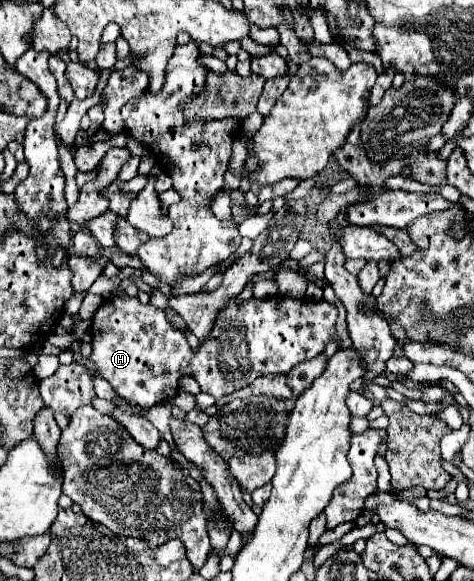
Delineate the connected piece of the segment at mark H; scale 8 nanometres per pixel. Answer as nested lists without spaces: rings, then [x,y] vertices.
[[[117,295],[111,301],[105,301],[93,317],[91,361],[97,365],[99,373],[111,383],[111,387],[125,401],[137,401],[137,405],[143,407],[153,407],[173,399],[177,393],[177,383],[183,375],[197,377],[203,393],[221,399],[223,395],[229,395],[235,389],[243,389],[251,385],[257,377],[263,377],[267,373],[289,373],[293,365],[323,353],[325,343],[329,341],[329,337],[335,335],[335,319],[337,319],[337,309],[327,301],[289,299],[289,297],[251,299],[243,305],[237,305],[237,301],[229,301],[227,309],[219,313],[209,341],[201,343],[199,353],[195,355],[185,335],[169,325],[161,309],[153,305],[141,305],[137,297]]]

